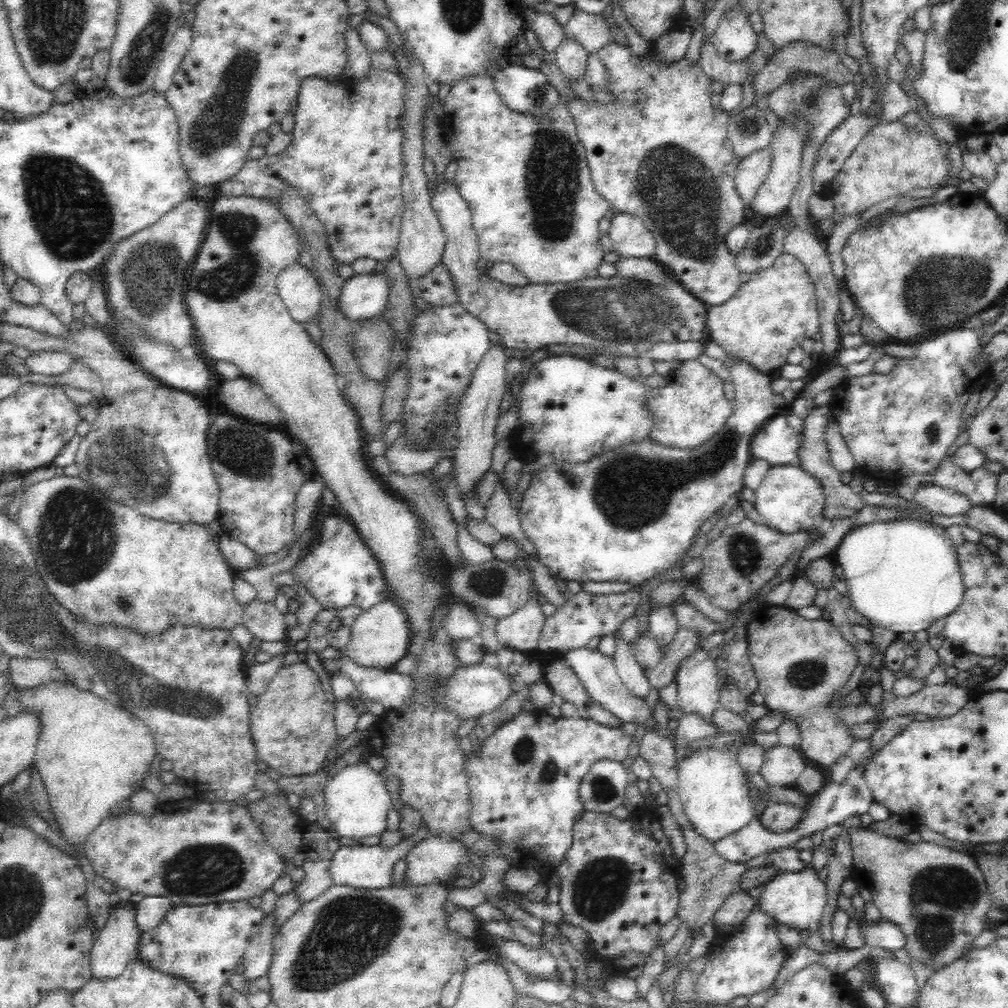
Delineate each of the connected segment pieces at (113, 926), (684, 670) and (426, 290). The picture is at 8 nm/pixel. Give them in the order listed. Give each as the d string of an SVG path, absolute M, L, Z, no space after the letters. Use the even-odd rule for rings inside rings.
M115 899L107 922L101 930L99 938L93 945L91 951L91 971L94 979L109 979L117 977L125 968L128 962L135 958L135 947L139 942L140 929L136 925L136 907L133 901L120 901Z
M703 647L694 650L678 664L678 670L674 674L678 710L698 713L706 720L713 720L713 710L719 706L719 686L714 661Z
M443 261L435 264L427 275L410 277L407 283L414 296L431 305L446 306L459 302L451 274Z

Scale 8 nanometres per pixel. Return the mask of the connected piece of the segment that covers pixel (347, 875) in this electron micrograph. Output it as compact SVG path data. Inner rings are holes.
M400 840L394 846L384 848L383 846L342 846L330 863L330 875L334 885L345 885L353 888L380 889L393 886L392 872L394 863L404 859L409 850L412 849L412 840Z

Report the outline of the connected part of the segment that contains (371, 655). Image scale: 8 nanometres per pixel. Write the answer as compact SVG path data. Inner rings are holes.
M386 598L379 604L364 609L360 617L351 624L350 629L352 632L350 642L345 648L346 654L362 666L391 670L401 658L407 656L410 627L403 610L392 598Z

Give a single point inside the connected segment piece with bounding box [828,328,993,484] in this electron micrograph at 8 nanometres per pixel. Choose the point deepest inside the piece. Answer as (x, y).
(896, 424)

